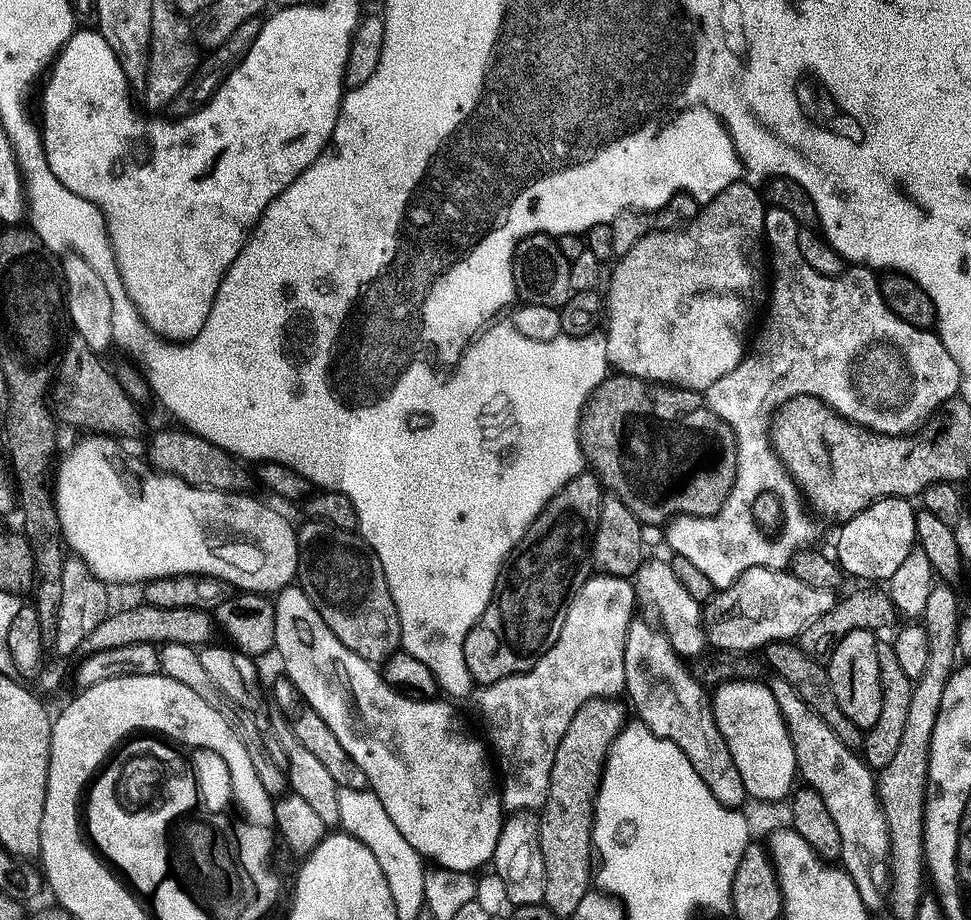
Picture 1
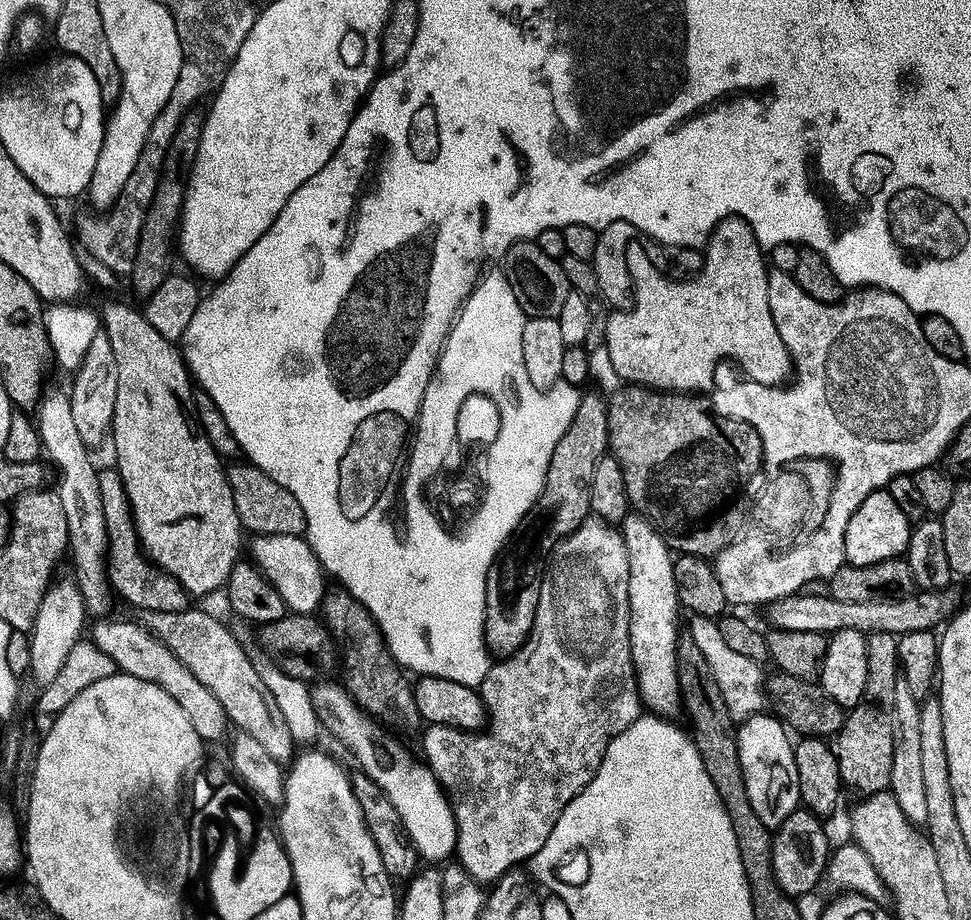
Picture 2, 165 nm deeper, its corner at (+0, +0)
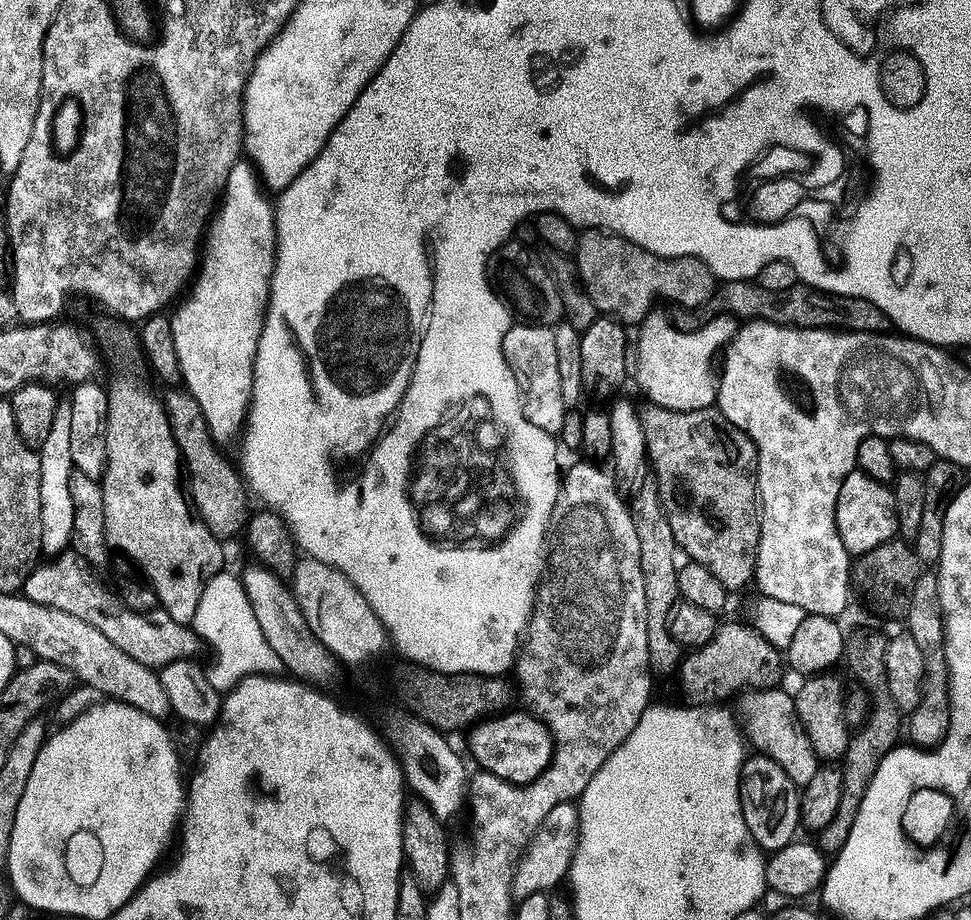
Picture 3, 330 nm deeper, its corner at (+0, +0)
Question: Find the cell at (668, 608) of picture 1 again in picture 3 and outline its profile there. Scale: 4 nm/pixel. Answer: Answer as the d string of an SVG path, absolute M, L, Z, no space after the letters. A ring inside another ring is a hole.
M756 690L743 697L746 736L759 755L778 762L778 766L782 766L782 770L786 770L786 774L790 774L797 785L807 786L814 774L818 774L822 762L816 756L814 746L802 726L793 693L780 691Z

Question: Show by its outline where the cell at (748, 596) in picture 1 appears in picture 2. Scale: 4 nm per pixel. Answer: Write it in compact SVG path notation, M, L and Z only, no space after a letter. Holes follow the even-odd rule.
M797 594L786 600L778 600L767 609L772 619L772 628L781 632L822 632L835 634L842 630L860 630L865 634L888 632L897 638L908 636L912 632L932 632L939 622L944 608L939 599L928 598L923 604L917 598L881 598L864 605L847 605L823 596L808 596ZM896 599L896 600L888 600Z

